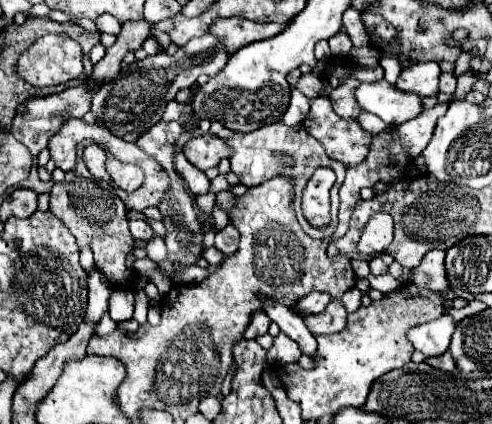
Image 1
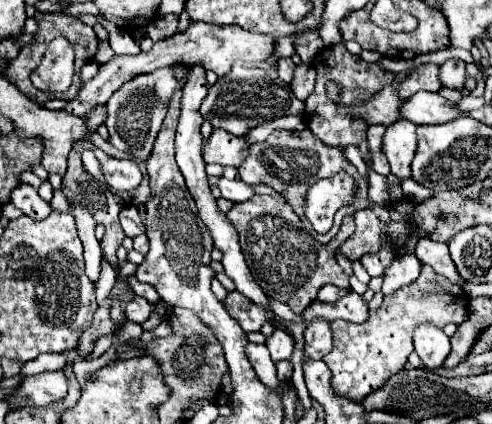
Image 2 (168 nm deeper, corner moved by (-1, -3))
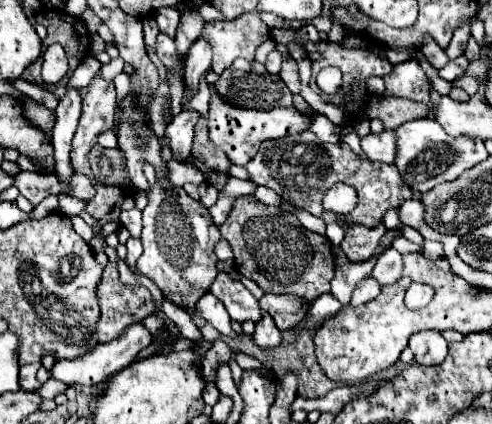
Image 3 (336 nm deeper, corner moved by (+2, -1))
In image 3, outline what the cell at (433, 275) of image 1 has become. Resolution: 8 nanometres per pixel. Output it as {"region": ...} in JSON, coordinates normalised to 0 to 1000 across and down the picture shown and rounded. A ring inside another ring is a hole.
{"region":[[[862,568],[858,583],[862,583],[862,606],[866,611],[902,606],[902,587],[898,587],[898,573],[894,568]]]}

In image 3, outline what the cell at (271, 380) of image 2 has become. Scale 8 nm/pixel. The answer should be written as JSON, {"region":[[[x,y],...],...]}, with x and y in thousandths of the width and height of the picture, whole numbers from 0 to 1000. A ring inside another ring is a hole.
{"region":[[[415,691],[402,705],[402,729],[394,729],[415,757],[423,757],[435,776],[443,776],[451,790],[463,795],[480,795],[480,785],[467,771],[467,743],[459,738],[459,724],[431,696],[431,691]]]}

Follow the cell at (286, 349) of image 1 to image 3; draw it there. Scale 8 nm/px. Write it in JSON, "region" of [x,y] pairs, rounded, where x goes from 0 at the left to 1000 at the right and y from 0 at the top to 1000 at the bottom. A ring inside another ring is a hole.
{"region":[[[533,733],[533,757],[520,757],[520,781],[512,795],[528,818],[561,818],[569,809],[569,781],[541,733]]]}

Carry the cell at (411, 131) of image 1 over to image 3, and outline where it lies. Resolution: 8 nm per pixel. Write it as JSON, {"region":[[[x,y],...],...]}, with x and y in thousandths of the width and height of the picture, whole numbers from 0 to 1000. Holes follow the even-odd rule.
{"region":[[[776,309],[776,314],[748,314],[744,323],[732,328],[736,356],[752,380],[772,380],[772,384],[801,384],[801,361],[805,361],[805,323],[797,309]]]}

